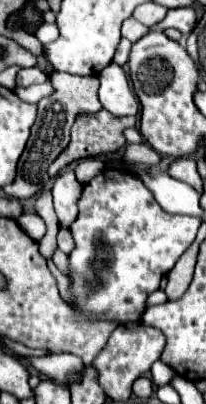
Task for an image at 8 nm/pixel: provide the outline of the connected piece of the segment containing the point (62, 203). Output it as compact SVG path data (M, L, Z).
M63 171L55 177L51 193L53 193L53 203L55 203L55 213L59 217L61 227L69 227L75 221L75 199L79 199L79 191L83 185L75 179L73 171Z

